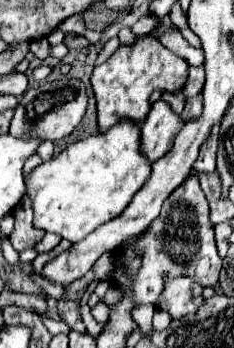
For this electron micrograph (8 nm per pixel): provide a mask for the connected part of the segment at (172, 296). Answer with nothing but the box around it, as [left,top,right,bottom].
[155,275,203,319]

